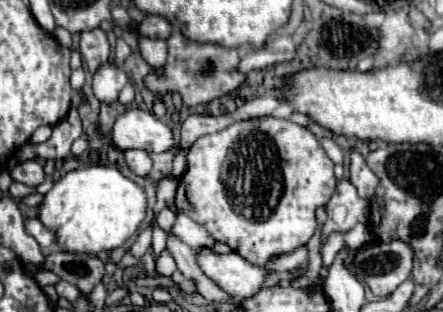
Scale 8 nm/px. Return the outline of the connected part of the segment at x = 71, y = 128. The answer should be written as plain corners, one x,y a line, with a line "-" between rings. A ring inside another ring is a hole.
71,109
65,119
53,127
53,135
45,143
41,143
41,145
25,143
19,149
17,157
19,157
19,161
27,161
27,159
35,159
35,157
63,161
71,153
71,143
82,132
83,127
79,112
77,109

